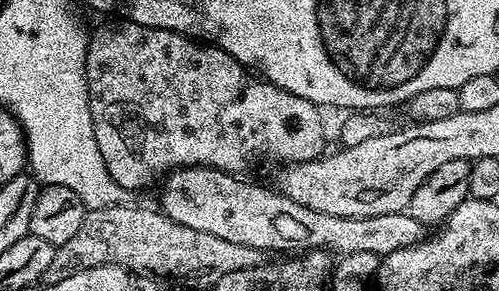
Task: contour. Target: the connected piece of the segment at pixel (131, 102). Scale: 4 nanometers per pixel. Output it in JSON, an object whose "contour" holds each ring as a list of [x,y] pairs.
{"contour":[[[119,20],[119,25],[106,25],[98,29],[89,38],[86,47],[86,86],[90,96],[92,123],[96,131],[96,143],[100,147],[100,155],[104,159],[104,167],[108,167],[108,175],[120,183],[120,187],[143,191],[149,185],[157,186],[160,179],[176,169],[187,169],[190,165],[206,165],[212,169],[227,171],[242,171],[253,161],[282,161],[278,163],[297,163],[299,161],[316,161],[323,156],[322,144],[326,141],[326,129],[322,126],[323,110],[313,105],[308,99],[300,99],[300,95],[292,95],[272,82],[259,80],[258,89],[246,89],[247,70],[232,55],[219,49],[213,43],[203,43],[201,40],[187,37],[185,33],[173,33],[167,29],[153,29],[137,25],[134,21]]]}

